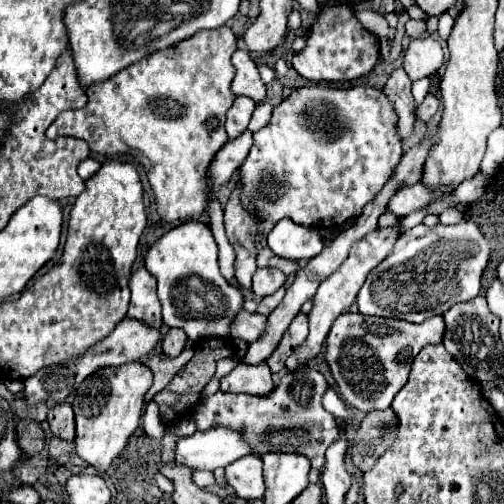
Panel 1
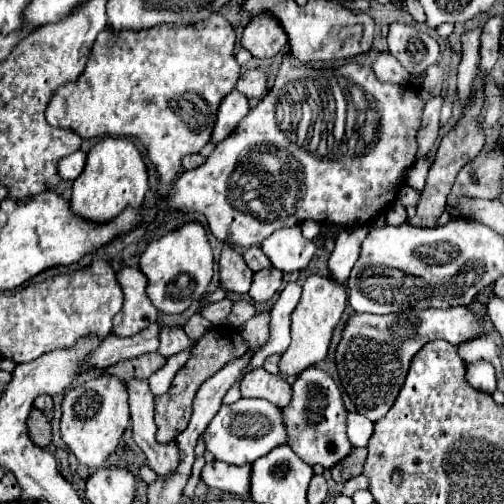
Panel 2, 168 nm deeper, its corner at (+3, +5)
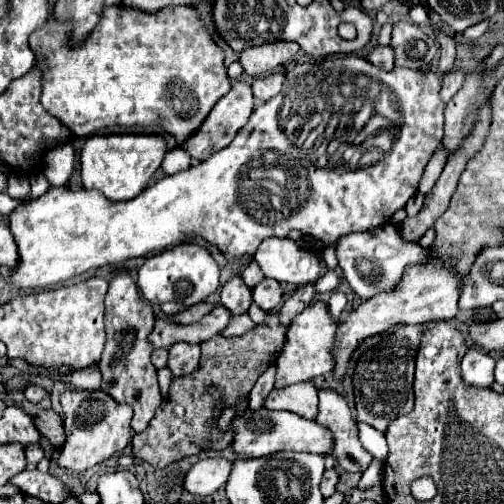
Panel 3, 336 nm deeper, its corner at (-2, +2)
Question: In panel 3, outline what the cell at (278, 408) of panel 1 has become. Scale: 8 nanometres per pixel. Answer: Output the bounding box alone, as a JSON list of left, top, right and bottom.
[318,389,372,471]

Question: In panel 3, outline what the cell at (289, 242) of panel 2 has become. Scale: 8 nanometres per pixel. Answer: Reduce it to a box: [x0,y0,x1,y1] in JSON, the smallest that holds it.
[254,237,320,285]

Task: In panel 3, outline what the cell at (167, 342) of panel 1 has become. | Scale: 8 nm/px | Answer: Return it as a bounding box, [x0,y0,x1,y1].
[168,341,200,377]

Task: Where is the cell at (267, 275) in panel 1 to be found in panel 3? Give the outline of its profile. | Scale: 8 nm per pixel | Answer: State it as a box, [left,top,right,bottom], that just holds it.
[252,277,282,313]

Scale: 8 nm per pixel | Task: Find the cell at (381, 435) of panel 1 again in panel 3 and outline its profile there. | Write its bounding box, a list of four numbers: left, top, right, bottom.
[336,473,362,493]

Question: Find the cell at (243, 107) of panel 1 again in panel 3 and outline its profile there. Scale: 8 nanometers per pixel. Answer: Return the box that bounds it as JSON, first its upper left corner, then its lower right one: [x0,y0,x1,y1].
[182,83,252,161]

